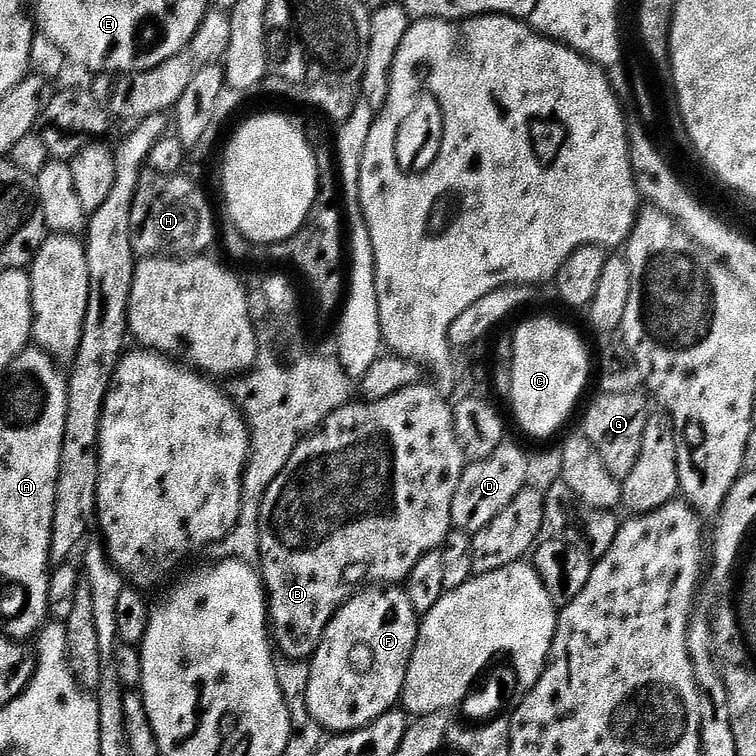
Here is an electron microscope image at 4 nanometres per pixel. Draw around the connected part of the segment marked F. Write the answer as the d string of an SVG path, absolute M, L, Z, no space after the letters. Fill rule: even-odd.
M372 586L367 590L357 591L351 600L346 601L336 611L334 618L326 626L326 634L322 634L322 642L318 646L318 650L310 658L312 669L310 670L310 682L306 690L306 702L310 714L321 728L332 734L353 732L359 728L364 728L370 722L374 722L382 714L386 714L391 708L397 707L401 703L404 695L404 683L406 682L406 670L410 666L410 658L414 654L414 646L420 633L420 622L421 617L417 616L414 606L410 606L410 598L404 593L403 587L400 586Z

